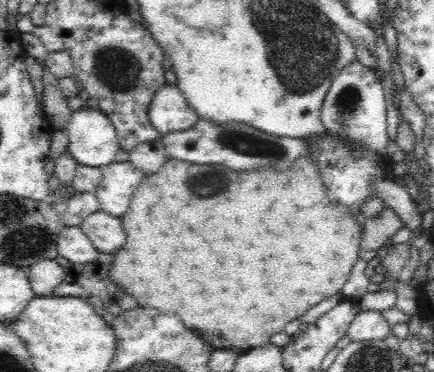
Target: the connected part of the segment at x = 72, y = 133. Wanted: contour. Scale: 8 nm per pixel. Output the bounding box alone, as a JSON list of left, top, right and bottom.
[65,107,119,168]

